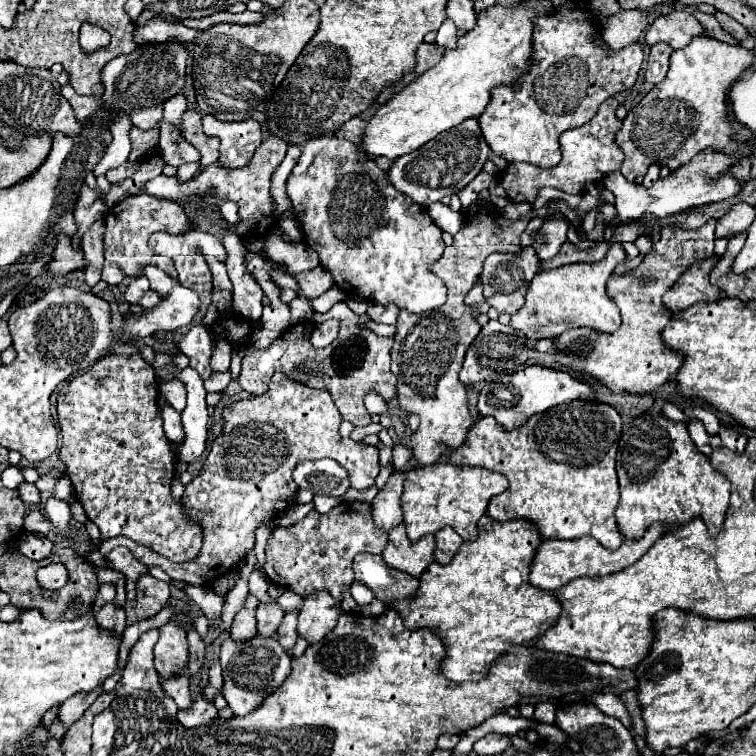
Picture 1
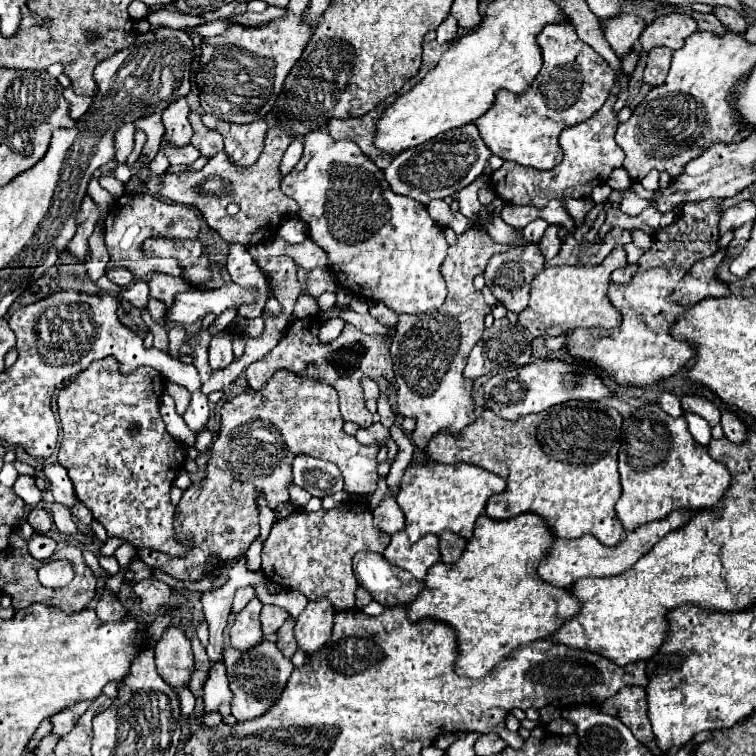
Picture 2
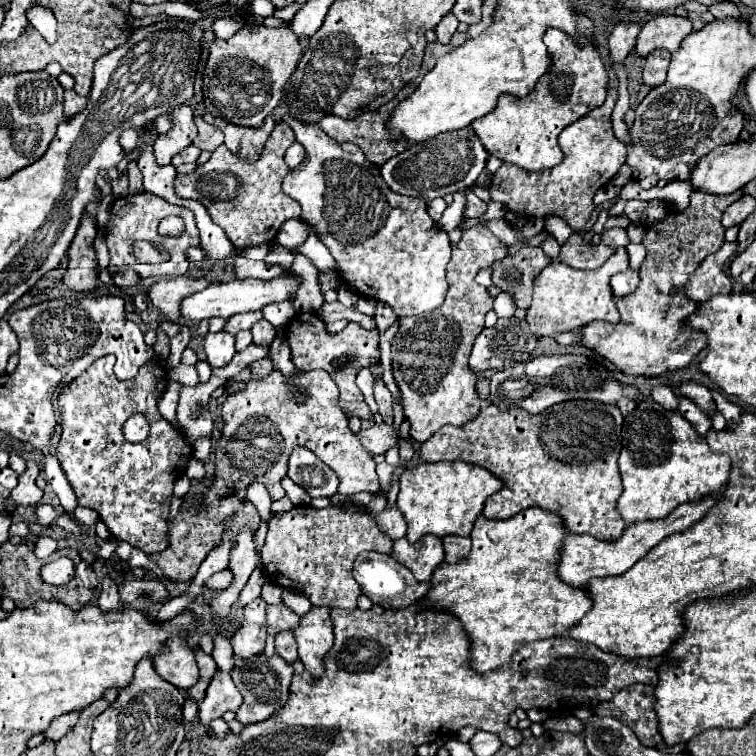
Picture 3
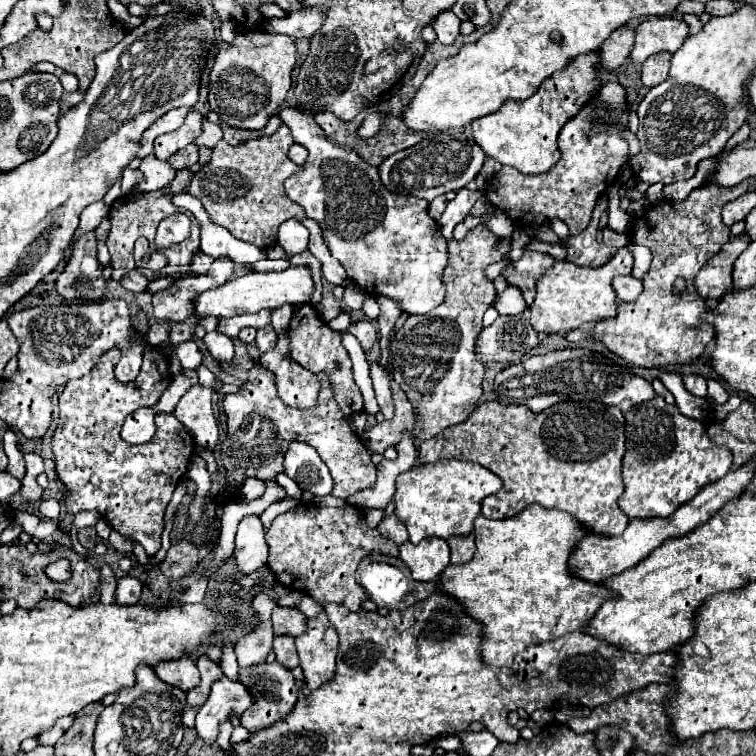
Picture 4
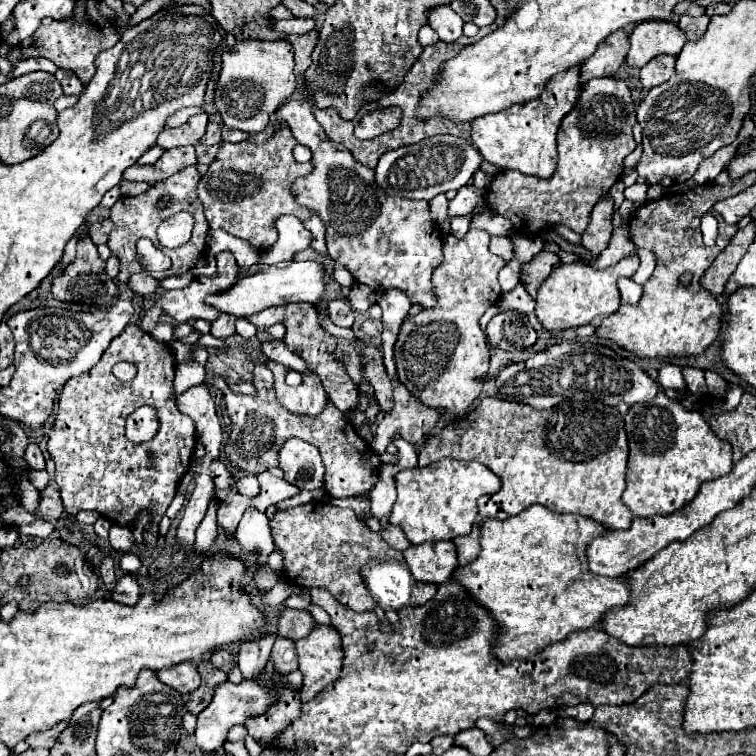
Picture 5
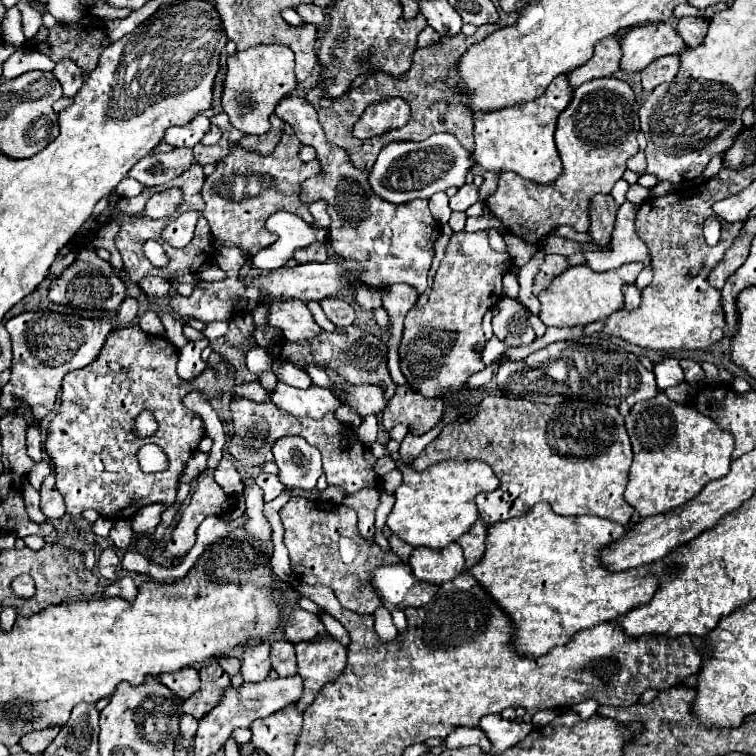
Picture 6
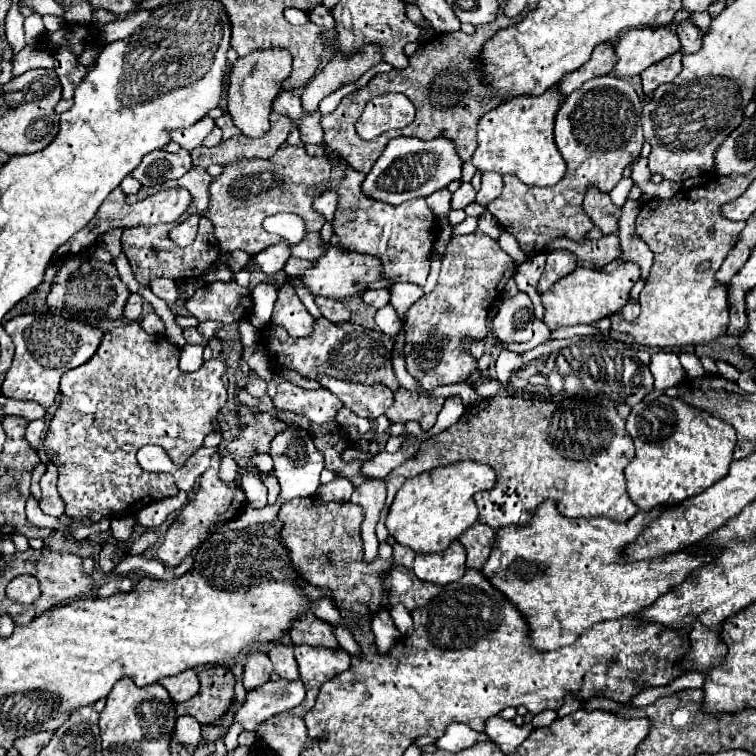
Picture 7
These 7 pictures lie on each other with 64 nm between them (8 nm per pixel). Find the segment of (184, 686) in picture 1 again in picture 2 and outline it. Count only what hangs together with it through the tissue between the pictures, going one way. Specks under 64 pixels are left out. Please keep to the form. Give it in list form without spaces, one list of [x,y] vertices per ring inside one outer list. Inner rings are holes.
[[[176,690],[176,692],[178,692],[178,696],[180,696],[180,708],[182,708],[182,714],[184,714],[184,716],[190,716],[190,714],[194,712],[194,704],[196,704],[194,694],[192,694],[190,690]]]

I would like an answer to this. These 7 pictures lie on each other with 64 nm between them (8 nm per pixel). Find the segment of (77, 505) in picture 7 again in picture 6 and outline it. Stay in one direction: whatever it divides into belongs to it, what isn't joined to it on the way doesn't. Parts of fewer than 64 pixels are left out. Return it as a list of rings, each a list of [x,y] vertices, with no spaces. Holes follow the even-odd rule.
[[[130,324],[108,334],[96,362],[64,376],[62,400],[48,426],[44,448],[56,470],[56,488],[64,496],[68,514],[82,514],[92,508],[104,518],[122,520],[132,518],[142,506],[176,502],[178,474],[206,434],[204,420],[188,410],[182,400],[192,390],[198,390],[208,402],[222,396],[212,366],[206,366],[194,380],[182,380],[176,374],[176,364],[178,350],[174,344]],[[110,362],[120,364],[122,370],[112,372]],[[144,410],[152,412],[158,430],[142,438],[136,436],[134,424]],[[144,444],[158,444],[166,452],[170,462],[166,472],[146,474],[140,470],[136,452]]]

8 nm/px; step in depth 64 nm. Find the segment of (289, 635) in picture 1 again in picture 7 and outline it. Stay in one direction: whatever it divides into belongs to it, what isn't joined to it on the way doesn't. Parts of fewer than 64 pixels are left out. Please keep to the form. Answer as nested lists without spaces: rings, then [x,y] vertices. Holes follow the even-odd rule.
[[[276,644],[268,650],[268,656],[274,664],[274,672],[284,680],[298,680],[298,664],[294,660],[292,646]]]

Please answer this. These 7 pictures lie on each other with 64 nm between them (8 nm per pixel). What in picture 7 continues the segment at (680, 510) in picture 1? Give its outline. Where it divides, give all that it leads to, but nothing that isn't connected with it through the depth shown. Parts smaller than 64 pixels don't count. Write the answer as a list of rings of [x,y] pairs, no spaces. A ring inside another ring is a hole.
[[[652,394],[638,402],[626,420],[626,430],[634,440],[636,456],[624,474],[628,494],[640,510],[674,506],[704,492],[728,474],[736,446],[736,432],[730,424],[664,394]]]

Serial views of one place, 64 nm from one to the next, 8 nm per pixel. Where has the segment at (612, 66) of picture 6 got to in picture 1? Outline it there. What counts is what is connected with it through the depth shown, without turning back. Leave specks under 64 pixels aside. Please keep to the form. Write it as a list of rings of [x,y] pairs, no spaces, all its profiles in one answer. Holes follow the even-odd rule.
[[[620,10],[618,14],[610,16],[602,22],[602,38],[608,42],[612,50],[622,50],[640,40],[642,32],[646,30],[648,20],[646,14],[640,10]]]

